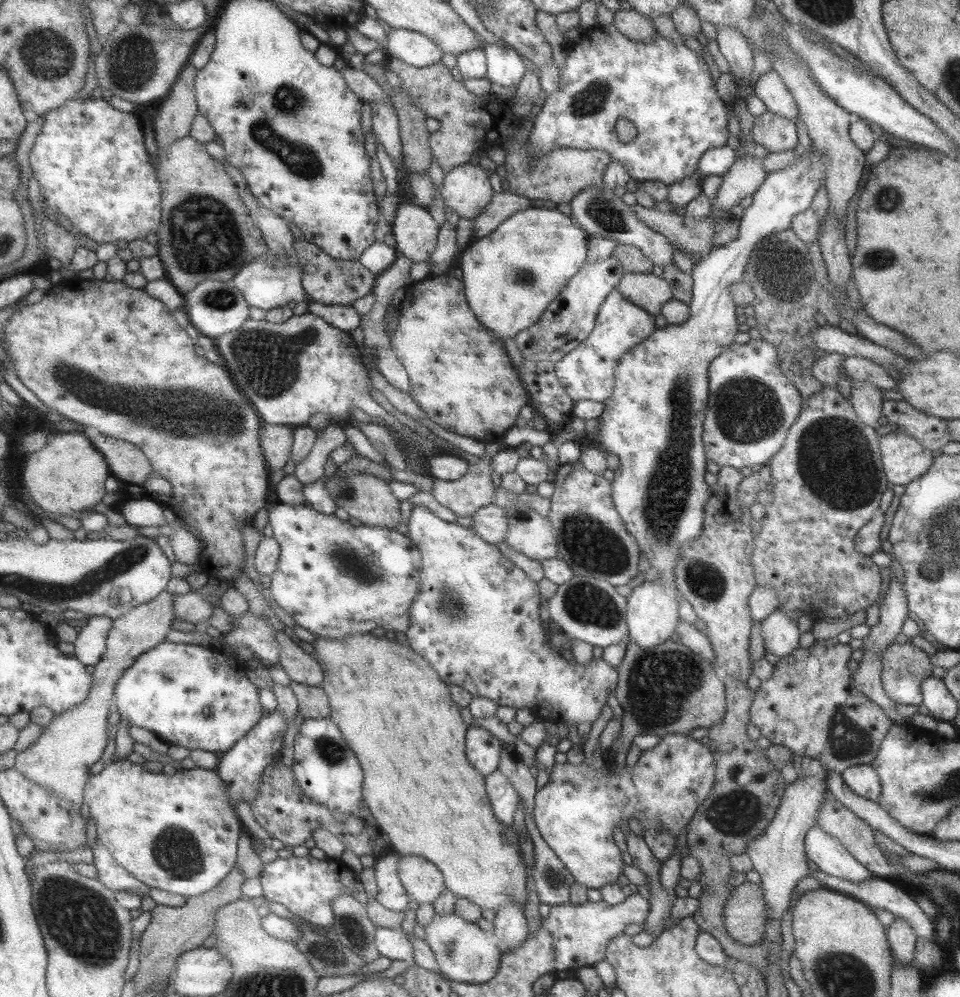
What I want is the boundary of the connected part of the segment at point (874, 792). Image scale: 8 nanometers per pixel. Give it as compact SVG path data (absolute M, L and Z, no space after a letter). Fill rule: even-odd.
M870 764L848 766L840 775L855 794L876 802L880 795L880 780Z

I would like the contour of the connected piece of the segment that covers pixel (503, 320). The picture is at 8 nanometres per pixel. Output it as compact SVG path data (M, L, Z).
M529 206L523 210L519 210L503 219L493 232L482 236L474 244L467 245L457 255L459 258L459 266L462 270L461 282L464 284L464 295L468 307L474 312L475 318L481 323L483 328L486 328L495 338L498 338L503 343L506 338L514 338L524 328L530 327L541 316L541 313L546 309L546 306L561 292L561 289L567 284L567 281L584 265L587 257L589 235L581 228L575 227L571 223L571 219L565 214L557 211L557 209L543 209Z

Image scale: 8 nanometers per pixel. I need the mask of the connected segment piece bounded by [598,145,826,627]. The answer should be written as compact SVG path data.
M811 145L811 154L799 154L799 158L791 161L783 170L767 173L765 180L752 195L749 206L743 209L737 238L727 245L712 249L705 257L692 266L692 295L688 304L688 317L678 325L667 324L644 338L637 346L626 352L614 368L613 393L603 402L605 408L599 416L599 442L606 453L612 452L619 459L618 469L610 483L612 503L623 521L629 534L633 536L641 554L646 554L650 567L661 570L661 577L656 579L673 598L677 598L677 616L681 623L694 626L696 613L683 600L673 578L673 567L680 555L680 546L692 541L700 535L703 524L705 499L710 487L705 483L705 453L703 450L701 431L704 419L708 388L708 364L729 344L737 334L735 321L736 304L732 301L728 288L739 281L744 273L746 262L753 247L761 238L769 234L787 230L791 226L791 218L809 208L813 195L823 186L825 165L821 154Z

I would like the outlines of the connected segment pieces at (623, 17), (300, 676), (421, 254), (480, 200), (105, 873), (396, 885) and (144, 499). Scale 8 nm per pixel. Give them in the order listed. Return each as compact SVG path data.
M617 9L614 12L613 25L625 38L633 39L635 42L649 42L656 37L652 20L631 9Z
M284 632L273 633L273 638L279 648L278 663L290 680L308 684L309 686L322 686L322 668L313 660L312 656L305 654L297 643L293 643L291 638Z
M400 201L390 232L395 238L395 251L419 263L429 260L435 249L438 225L427 209Z
M463 163L445 173L440 194L445 207L470 220L481 214L494 195L482 163Z
M97 838L90 847L93 856L93 866L97 871L97 880L103 883L109 890L124 890L137 889L141 892L148 891L148 886L132 878L121 866L118 866L117 861L111 856L111 853L101 845Z
M393 850L374 860L372 868L375 870L377 886L376 901L385 908L408 912L407 904L410 898L397 876L400 857L401 855Z
M130 496L119 508L119 514L127 525L132 527L161 526L166 522L163 516L164 505L154 496Z

